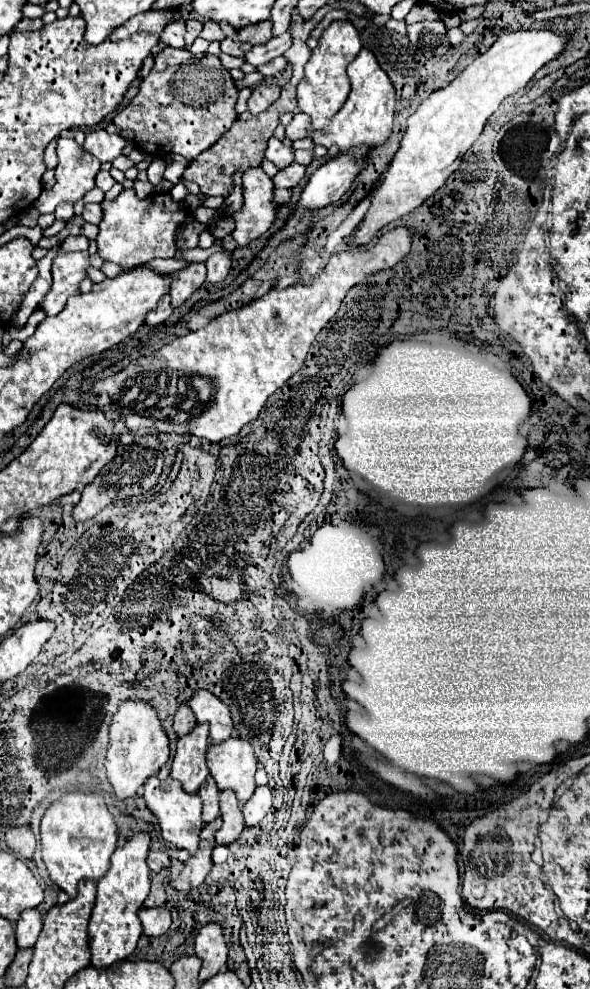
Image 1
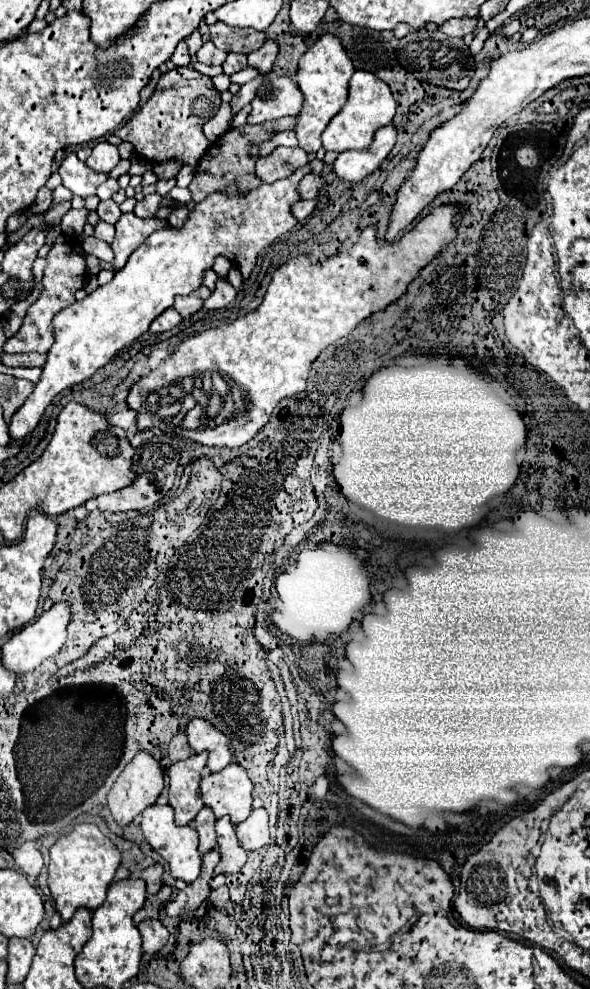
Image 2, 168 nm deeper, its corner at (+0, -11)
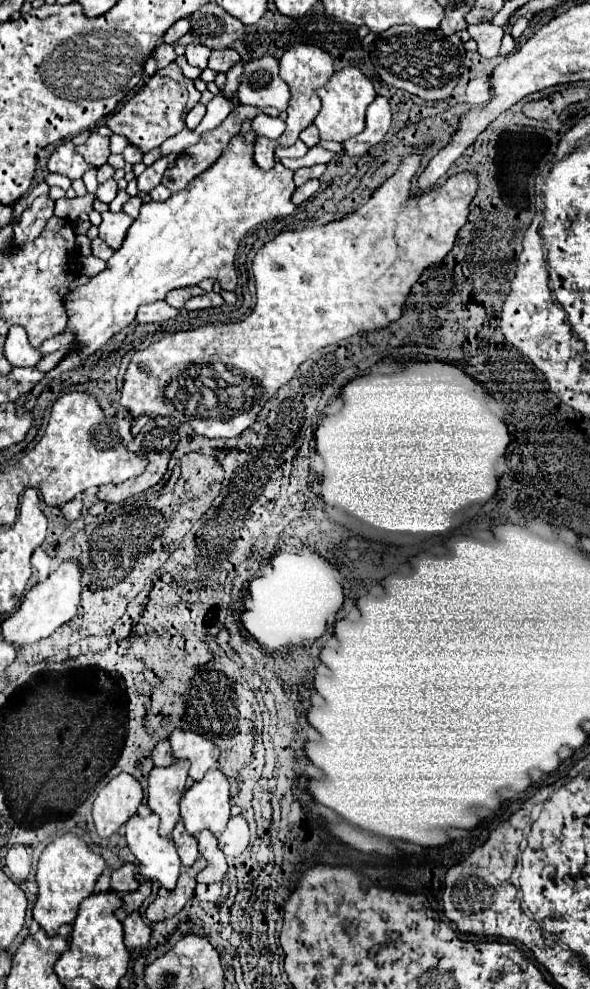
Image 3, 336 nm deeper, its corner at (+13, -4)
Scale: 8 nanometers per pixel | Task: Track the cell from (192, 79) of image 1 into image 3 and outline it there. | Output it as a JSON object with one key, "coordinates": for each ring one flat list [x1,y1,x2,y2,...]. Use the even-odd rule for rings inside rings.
{"coordinates":[[177,63,159,69,147,85,143,85,137,95,133,95,117,113,105,119,105,125,111,133,125,135,131,145,141,149,143,153,159,147,167,137,177,135,185,129,185,115,199,103,201,93,195,89,193,81,187,79]]}

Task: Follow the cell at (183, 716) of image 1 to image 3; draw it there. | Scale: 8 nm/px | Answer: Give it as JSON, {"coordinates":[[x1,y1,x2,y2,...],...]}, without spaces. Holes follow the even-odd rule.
{"coordinates":[[165,739,165,741,159,741,159,743,155,745,155,749,153,749,153,763,155,763,157,767,167,767,167,765,171,765,173,761,175,761,175,759,173,759,169,741,167,741,167,739]]}

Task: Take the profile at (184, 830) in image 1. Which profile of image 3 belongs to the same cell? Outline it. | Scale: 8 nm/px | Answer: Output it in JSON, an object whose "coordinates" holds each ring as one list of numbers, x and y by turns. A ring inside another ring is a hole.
{"coordinates":[[149,813,147,817,133,815,125,823,125,839,127,839,131,853,139,859,139,867,137,867,139,875,143,875,151,881,159,881,159,885,167,887,167,889,173,889,177,885,177,877,179,877,179,871,181,871,181,859,177,857,177,847,175,847,173,839,159,835,157,813]]}

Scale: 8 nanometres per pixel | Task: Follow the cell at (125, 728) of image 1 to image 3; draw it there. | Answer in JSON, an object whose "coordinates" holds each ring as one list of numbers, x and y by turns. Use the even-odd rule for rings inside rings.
{"coordinates":[[119,773,113,777,93,803,93,821,97,833,101,837,113,835,131,815,137,813,141,801,143,787,133,775]]}

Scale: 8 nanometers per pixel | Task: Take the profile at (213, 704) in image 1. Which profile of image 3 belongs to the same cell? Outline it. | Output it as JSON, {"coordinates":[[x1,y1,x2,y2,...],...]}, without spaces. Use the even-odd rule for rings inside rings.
{"coordinates":[[175,729,169,735,169,741,171,741,171,749,173,749,175,759,189,759,191,761,189,777,193,781,199,781,207,769,217,765,219,749,215,747,213,741,205,739,203,735,193,733,193,731]]}

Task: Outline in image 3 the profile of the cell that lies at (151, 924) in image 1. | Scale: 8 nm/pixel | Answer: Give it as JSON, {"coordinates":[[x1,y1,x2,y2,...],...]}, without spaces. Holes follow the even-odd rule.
{"coordinates":[[139,911,129,913,125,917,125,921,123,921,123,927,125,927,125,945,129,949,143,947,143,945,149,943,149,939,151,939,151,925,143,921]]}

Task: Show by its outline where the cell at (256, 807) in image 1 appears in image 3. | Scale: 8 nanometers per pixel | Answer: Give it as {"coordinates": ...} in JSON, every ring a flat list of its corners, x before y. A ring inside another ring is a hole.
{"coordinates":[[243,815,229,819,225,831,219,837,219,847,227,857,237,857,249,845,249,825]]}

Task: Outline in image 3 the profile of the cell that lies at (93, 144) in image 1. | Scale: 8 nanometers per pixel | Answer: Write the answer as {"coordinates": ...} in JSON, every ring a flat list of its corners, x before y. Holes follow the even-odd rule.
{"coordinates":[[97,131,89,135,89,139,77,147,77,153,91,165,99,167,107,163,109,157,109,137,101,137]]}

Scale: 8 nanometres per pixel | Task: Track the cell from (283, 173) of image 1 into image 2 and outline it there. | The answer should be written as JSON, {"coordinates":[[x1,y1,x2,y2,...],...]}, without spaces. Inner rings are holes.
{"coordinates":[[308,174,308,176,304,176,304,178,300,180,298,190,300,190,302,198,318,198,318,194,320,194,320,190,322,190,322,184,324,184,324,180,322,180,320,176]]}

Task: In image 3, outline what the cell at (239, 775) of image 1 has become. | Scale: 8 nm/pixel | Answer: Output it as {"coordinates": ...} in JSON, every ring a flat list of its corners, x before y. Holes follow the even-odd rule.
{"coordinates":[[215,767,185,791,181,799,181,819,191,835,197,835,201,829,209,829,219,837,231,817,229,789,229,779]]}

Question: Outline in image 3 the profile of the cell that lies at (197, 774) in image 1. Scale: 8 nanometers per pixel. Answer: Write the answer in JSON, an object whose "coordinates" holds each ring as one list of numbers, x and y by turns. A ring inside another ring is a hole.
{"coordinates":[[177,759,169,767,153,767,149,773,147,805,161,817,161,835,171,835,179,821,179,801,187,783,189,761]]}

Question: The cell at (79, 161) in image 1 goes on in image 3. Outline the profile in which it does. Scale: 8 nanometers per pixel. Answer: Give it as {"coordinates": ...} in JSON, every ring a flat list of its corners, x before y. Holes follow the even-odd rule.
{"coordinates":[[65,141,49,157,47,169,51,173,59,173,59,175,65,175,71,181,75,181,75,179,81,179,83,173,89,171,89,169,93,169,93,167,83,161,83,157,75,151,75,147,73,147,71,141]]}

